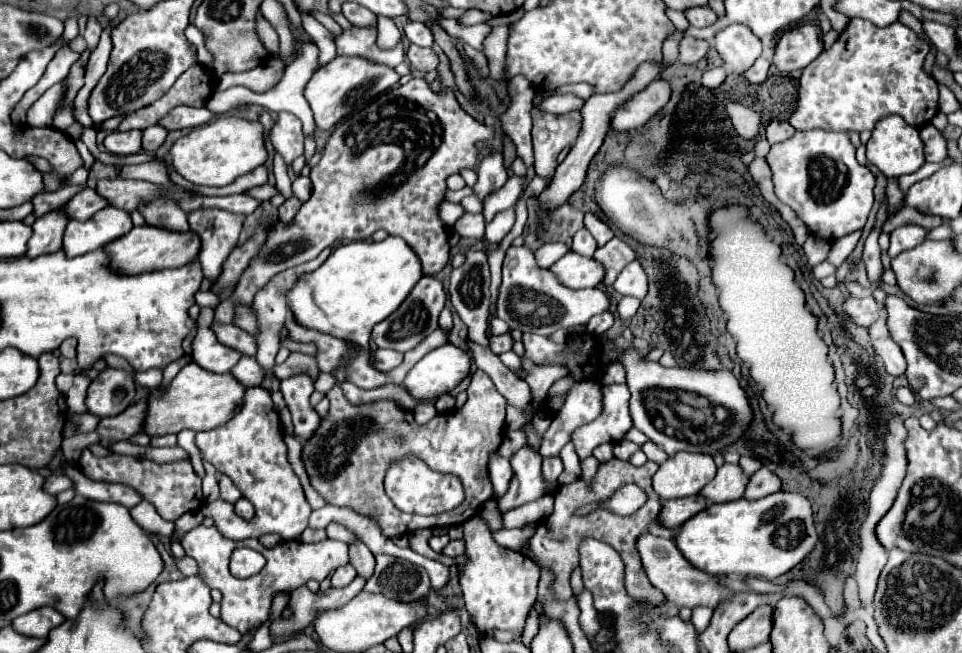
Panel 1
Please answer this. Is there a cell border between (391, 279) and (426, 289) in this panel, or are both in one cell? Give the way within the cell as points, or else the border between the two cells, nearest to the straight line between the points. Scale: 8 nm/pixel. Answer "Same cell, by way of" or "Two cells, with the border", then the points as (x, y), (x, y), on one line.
Two cells, with the border (371, 339), (372, 329), (378, 323), (387, 319), (402, 305), (408, 298), (410, 291), (420, 282), (423, 275)

